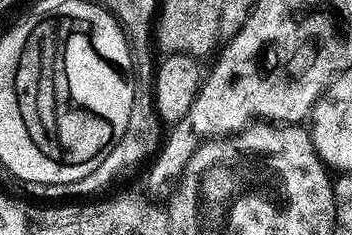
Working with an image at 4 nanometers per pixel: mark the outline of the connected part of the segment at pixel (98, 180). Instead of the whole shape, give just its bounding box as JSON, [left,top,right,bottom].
[27,92,163,201]

